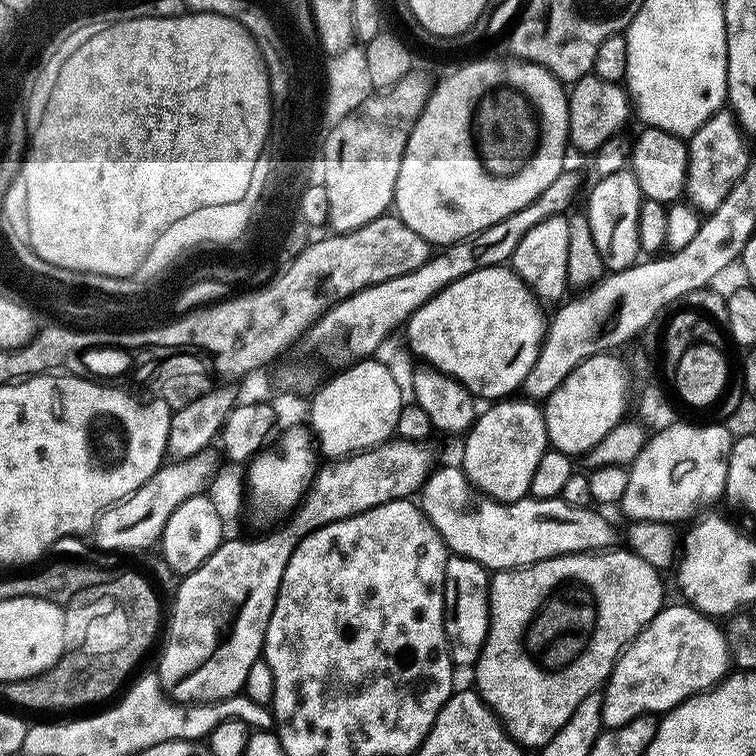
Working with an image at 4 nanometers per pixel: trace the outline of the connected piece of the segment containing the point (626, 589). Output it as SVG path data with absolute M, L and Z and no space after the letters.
M616 551L574 552L571 556L555 556L537 564L525 564L522 568L506 568L497 571L491 577L488 585L488 637L484 643L482 654L474 665L474 673L476 672L474 688L484 699L485 704L500 717L500 722L508 731L508 735L525 749L539 750L543 748L550 742L550 738L554 738L554 734L558 734L558 730L562 726L566 726L566 722L570 722L570 714L574 714L574 710L578 710L578 706L582 706L582 702L586 702L588 696L603 689L621 652L660 613L660 609L665 607L664 584L660 581L659 574L661 573L657 566L644 561L632 551Z

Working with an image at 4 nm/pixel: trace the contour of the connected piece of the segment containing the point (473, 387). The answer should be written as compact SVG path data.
M476 266L465 273L464 276L457 277L451 284L446 285L436 296L432 296L426 303L421 305L412 316L406 321L406 329L408 328L408 344L412 347L412 352L416 356L421 356L425 360L425 365L431 366L435 371L443 373L445 376L451 376L458 383L464 385L473 397L479 398L484 402L496 402L501 398L508 398L513 395L512 392L521 387L526 378L526 374L530 374L530 366L534 366L534 362L540 353L540 346L544 342L544 334L546 331L546 316L540 313L541 305L538 303L532 291L527 288L524 281L512 271L508 266Z

